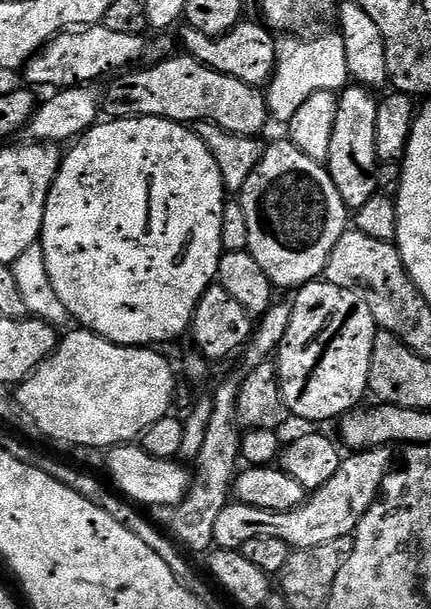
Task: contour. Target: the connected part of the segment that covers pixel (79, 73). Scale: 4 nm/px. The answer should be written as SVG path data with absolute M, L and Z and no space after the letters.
M101 23L79 31L59 33L31 57L22 70L22 76L29 81L25 81L29 86L53 85L51 88L59 91L67 89L69 85L96 83L103 73L111 69L127 70L131 61L143 58L145 53L146 41L143 36L121 35L119 31L110 31Z

